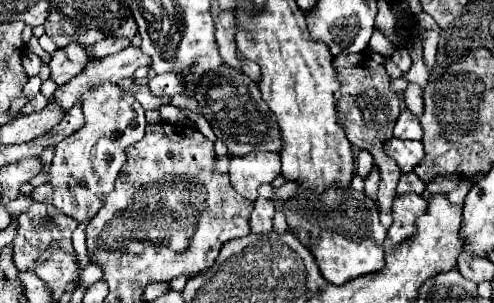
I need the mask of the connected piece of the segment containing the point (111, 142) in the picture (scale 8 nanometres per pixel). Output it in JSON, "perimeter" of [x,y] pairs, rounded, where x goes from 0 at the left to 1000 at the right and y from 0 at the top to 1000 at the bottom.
{"perimeter":[[[206,274],[170,314],[174,413],[113,479],[101,597],[65,630],[73,670],[101,670],[150,729],[182,729],[211,677],[251,545],[251,492],[291,452],[291,360],[275,320],[235,274]]]}

